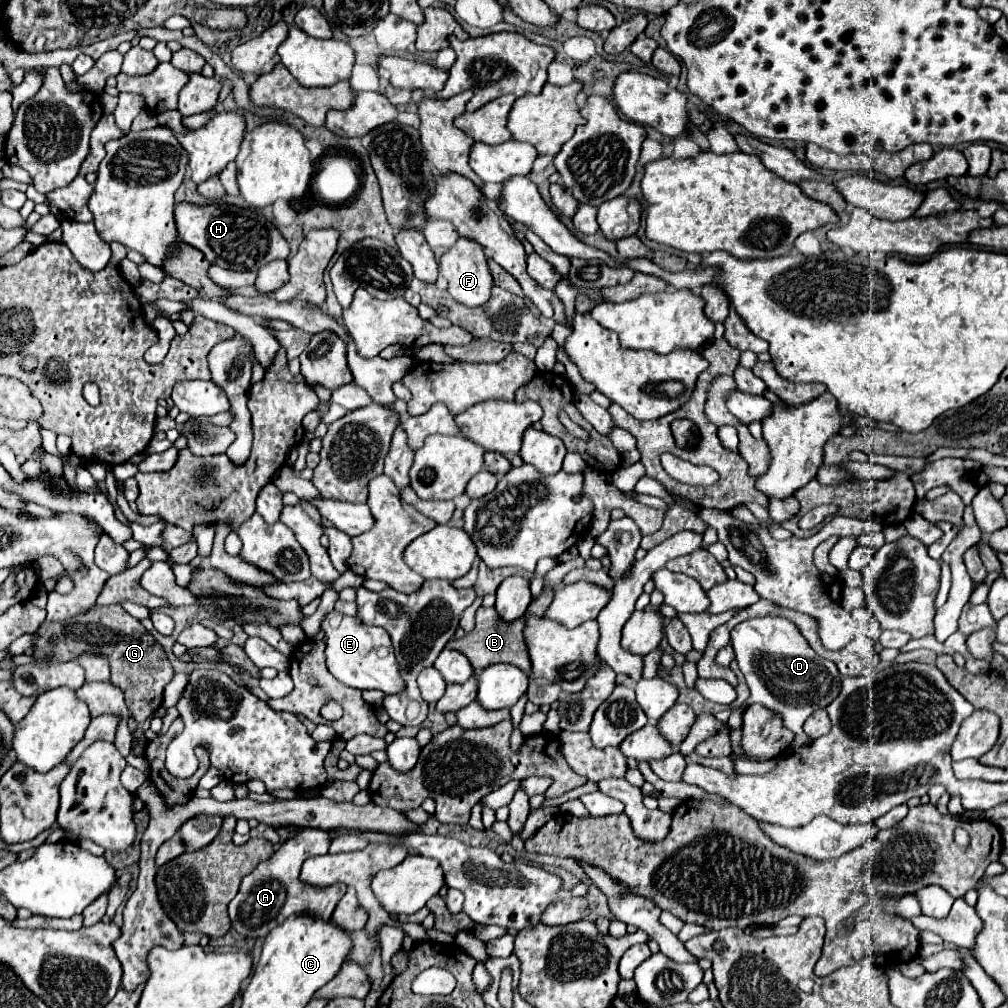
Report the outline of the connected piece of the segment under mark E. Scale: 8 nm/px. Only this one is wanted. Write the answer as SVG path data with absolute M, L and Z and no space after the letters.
M332 611L322 621L322 631L326 633L326 665L338 681L360 691L378 689L384 695L402 693L404 679L400 677L392 641L384 629L364 625L358 617L348 617Z

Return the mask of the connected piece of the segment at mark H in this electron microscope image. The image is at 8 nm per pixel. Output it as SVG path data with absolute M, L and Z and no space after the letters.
M182 201L174 205L174 213L180 241L202 251L212 265L232 271L258 271L262 265L290 255L290 245L282 233L254 209L242 209L236 205L230 205L228 209L226 203L192 205Z

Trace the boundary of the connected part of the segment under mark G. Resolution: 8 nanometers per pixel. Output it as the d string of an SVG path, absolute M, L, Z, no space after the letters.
M92 605L88 611L74 615L72 619L40 625L40 651L34 651L34 657L42 659L48 653L54 653L52 661L70 661L88 649L100 649L112 667L112 683L120 687L126 695L126 705L130 715L144 723L150 713L154 713L162 705L162 691L172 681L174 671L162 647L154 641L154 637L142 627L140 621L130 617L120 605Z

